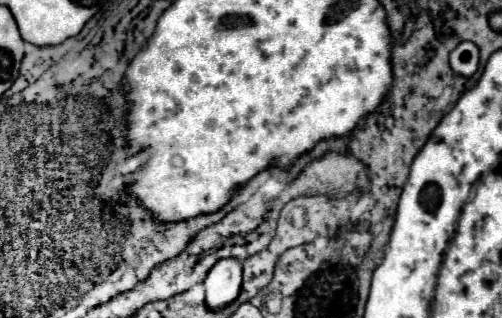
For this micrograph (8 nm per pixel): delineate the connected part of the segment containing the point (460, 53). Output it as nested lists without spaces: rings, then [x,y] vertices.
[[[460,42],[450,52],[450,68],[460,76],[470,78],[478,70],[478,48],[476,48],[476,44]]]

